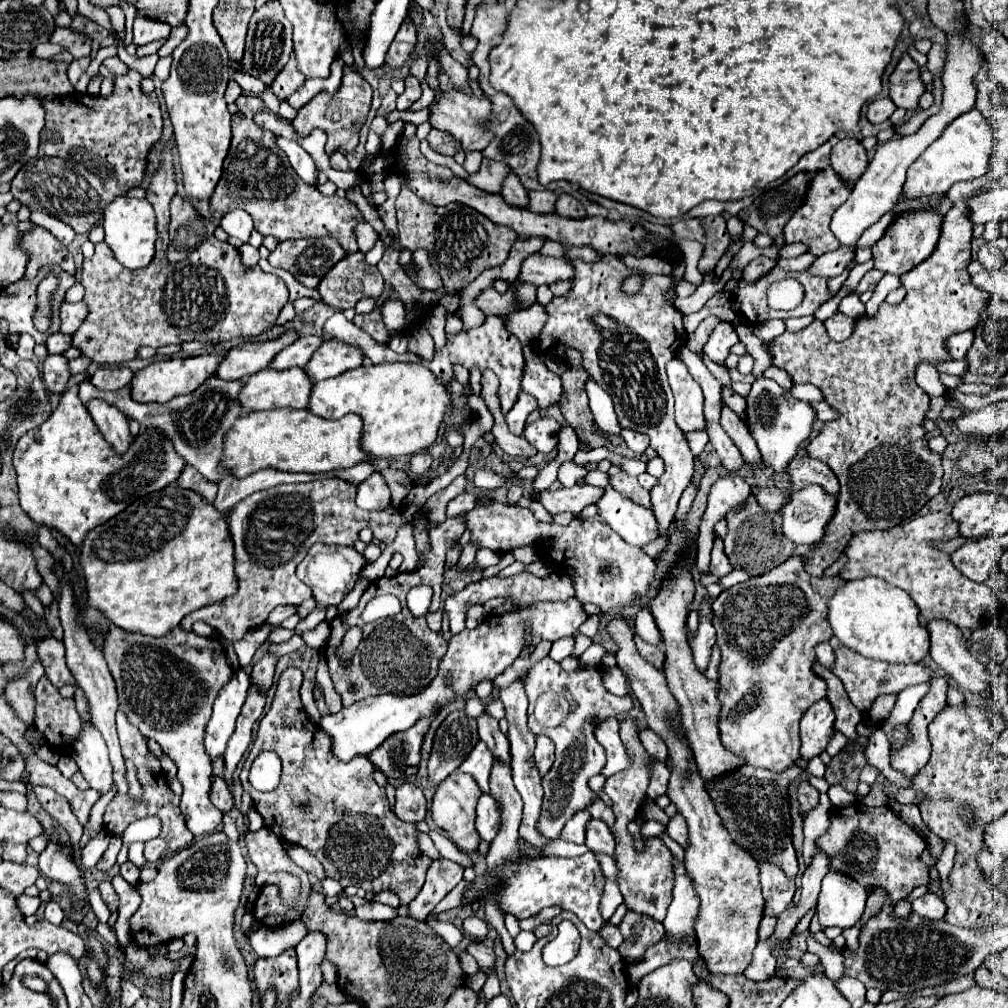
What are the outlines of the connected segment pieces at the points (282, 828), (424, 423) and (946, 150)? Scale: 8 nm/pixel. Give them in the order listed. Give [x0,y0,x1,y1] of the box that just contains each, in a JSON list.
[[240,667,430,905],[308,363,452,459],[900,109,992,199]]

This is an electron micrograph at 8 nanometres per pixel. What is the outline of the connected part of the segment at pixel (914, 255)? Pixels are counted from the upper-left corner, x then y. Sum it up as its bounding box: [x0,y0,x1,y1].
[872,211,942,275]

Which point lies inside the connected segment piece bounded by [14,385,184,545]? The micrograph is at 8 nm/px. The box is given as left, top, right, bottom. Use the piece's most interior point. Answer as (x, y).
(69, 479)

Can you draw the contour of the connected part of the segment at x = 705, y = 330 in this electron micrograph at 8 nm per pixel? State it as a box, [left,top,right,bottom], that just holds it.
[686,317,720,357]

